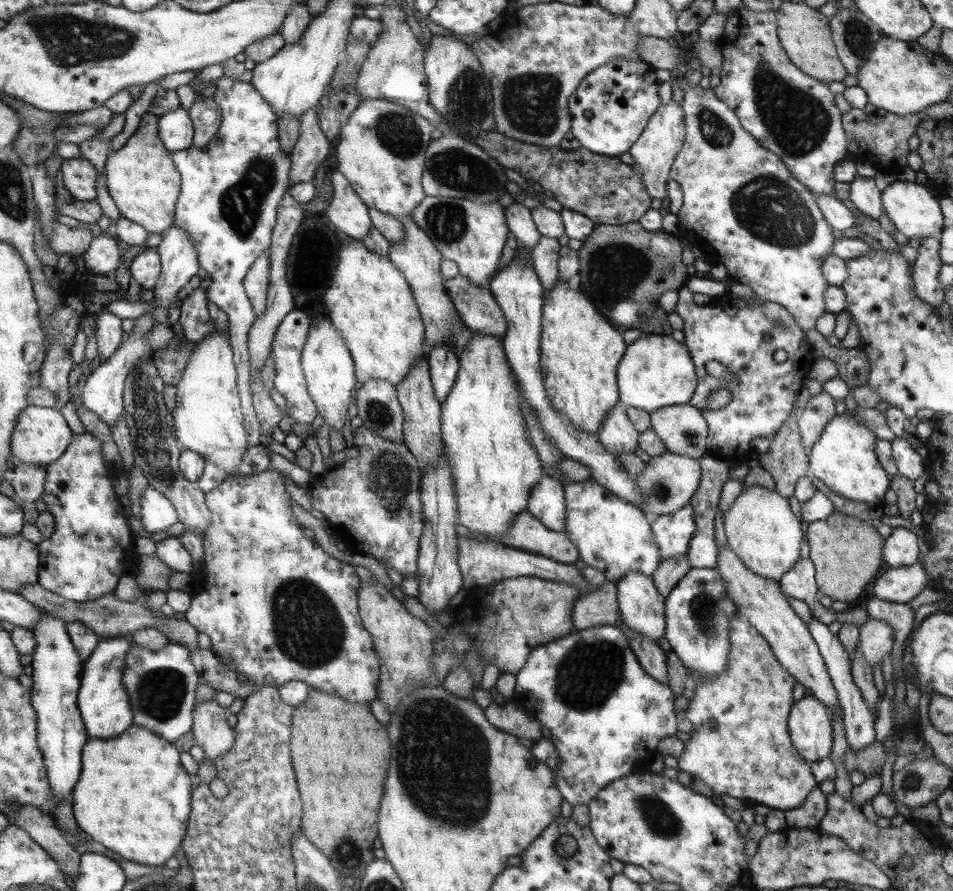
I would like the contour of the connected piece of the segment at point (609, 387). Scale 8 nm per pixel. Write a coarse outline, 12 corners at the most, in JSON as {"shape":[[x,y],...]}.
{"shape":[[575,282],[544,291],[545,397],[597,435],[619,402],[618,327]]}

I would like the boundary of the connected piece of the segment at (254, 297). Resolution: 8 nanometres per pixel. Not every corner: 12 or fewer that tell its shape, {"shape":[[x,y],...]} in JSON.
{"shape":[[268,249],[251,263],[243,288],[256,318],[265,311]]}

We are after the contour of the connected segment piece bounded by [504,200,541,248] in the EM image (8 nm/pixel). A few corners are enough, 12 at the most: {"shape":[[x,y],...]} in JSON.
{"shape":[[515,200],[504,208],[516,242],[533,248],[540,234],[530,210]]}

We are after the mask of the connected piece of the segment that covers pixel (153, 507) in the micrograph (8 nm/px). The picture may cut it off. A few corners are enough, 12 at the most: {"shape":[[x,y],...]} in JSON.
{"shape":[[147,485],[140,497],[147,534],[178,522],[173,505]]}

